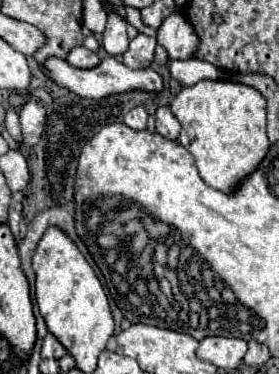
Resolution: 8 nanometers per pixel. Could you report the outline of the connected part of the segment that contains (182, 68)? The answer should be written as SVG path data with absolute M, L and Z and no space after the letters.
M171 60L171 76L183 86L193 86L199 80L215 80L215 72L223 72L205 60Z

